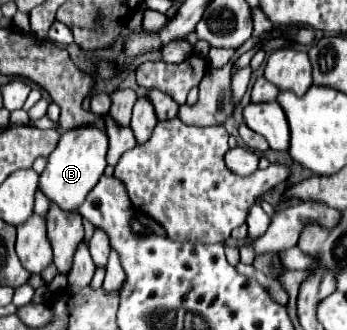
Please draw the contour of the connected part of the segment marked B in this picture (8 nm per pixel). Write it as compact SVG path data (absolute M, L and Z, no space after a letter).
M83 125L65 131L57 143L57 149L49 155L45 171L41 173L41 191L47 195L49 201L59 205L61 209L77 211L77 207L83 203L83 197L93 189L93 185L99 181L107 167L107 149L109 137L103 129L95 125Z

